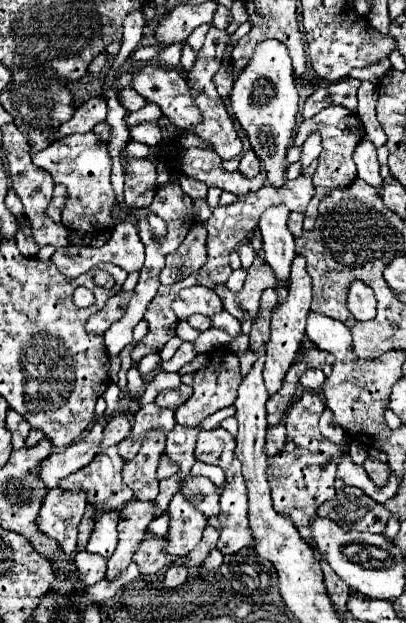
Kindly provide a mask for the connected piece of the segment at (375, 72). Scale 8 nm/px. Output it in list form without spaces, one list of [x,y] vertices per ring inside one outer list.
[[[382,58],[376,64],[370,64],[366,68],[354,68],[354,70],[350,70],[348,76],[350,78],[358,78],[358,80],[370,80],[372,84],[376,84],[376,82],[382,80],[384,72],[388,72],[388,70],[390,70],[390,60]]]

